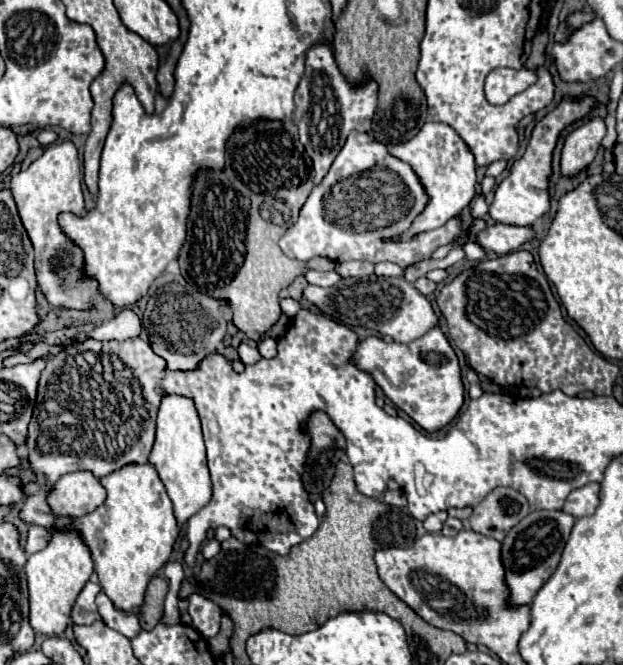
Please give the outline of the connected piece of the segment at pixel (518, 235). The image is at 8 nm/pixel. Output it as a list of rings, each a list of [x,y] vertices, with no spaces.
[[[492,224],[488,228],[484,228],[476,242],[486,250],[486,252],[496,252],[496,254],[508,254],[518,250],[526,240],[534,238],[534,230],[532,226],[528,228],[516,228],[510,224]]]

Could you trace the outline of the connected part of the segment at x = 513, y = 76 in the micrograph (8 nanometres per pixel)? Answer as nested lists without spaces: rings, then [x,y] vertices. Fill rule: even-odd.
[[[496,68],[486,78],[486,100],[490,104],[506,104],[512,96],[524,92],[536,82],[538,70],[514,70],[514,68]]]

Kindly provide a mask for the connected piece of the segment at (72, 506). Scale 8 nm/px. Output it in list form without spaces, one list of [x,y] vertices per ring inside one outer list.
[[[70,472],[48,490],[48,506],[54,516],[78,518],[94,512],[106,500],[106,490],[92,472]]]

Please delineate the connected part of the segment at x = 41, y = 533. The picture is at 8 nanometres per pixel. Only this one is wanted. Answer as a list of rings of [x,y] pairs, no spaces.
[[[32,526],[28,530],[28,540],[26,540],[26,552],[34,554],[40,552],[48,546],[48,540],[52,540],[52,528],[40,528],[40,526]]]

